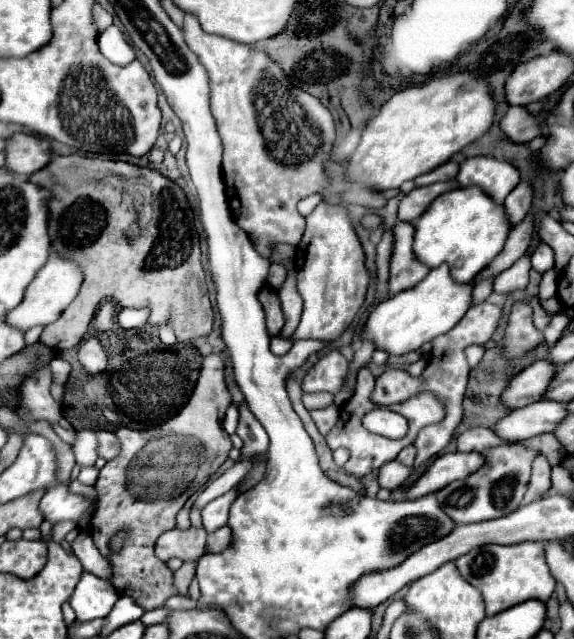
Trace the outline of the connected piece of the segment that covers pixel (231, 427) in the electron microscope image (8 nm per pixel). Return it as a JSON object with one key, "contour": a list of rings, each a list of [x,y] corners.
{"contour":[[[235,406],[227,408],[227,414],[225,414],[225,420],[223,420],[223,428],[227,430],[227,434],[235,434],[235,428],[237,428],[237,422],[239,422],[239,410]]]}

